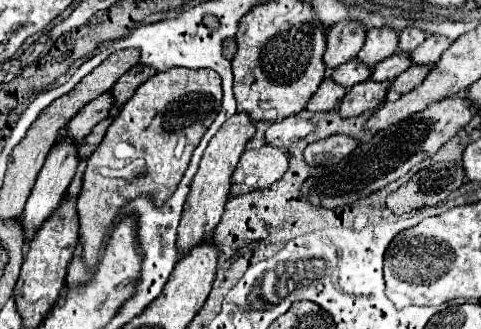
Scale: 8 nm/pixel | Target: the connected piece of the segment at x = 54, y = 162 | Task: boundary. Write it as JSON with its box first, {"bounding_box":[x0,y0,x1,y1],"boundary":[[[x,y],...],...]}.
{"bounding_box":[22,141,78,241],"boundary":[[[58,141],[52,151],[48,153],[46,157],[46,163],[44,167],[40,169],[38,173],[38,179],[36,179],[36,185],[24,205],[24,213],[22,213],[22,231],[24,231],[24,239],[30,241],[34,237],[34,233],[42,227],[42,223],[54,213],[54,209],[60,205],[64,193],[66,193],[66,187],[70,185],[72,177],[74,177],[74,171],[76,171],[76,165],[78,165],[78,153],[76,153],[78,145],[76,143],[70,143],[70,141]]]}

